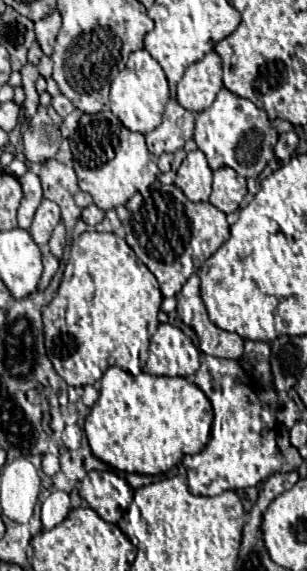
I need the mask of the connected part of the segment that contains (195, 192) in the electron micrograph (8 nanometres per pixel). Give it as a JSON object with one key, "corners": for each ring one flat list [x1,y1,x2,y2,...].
{"corners":[[200,150,190,152,176,174,176,186,192,202,206,202,212,190,212,170]]}

